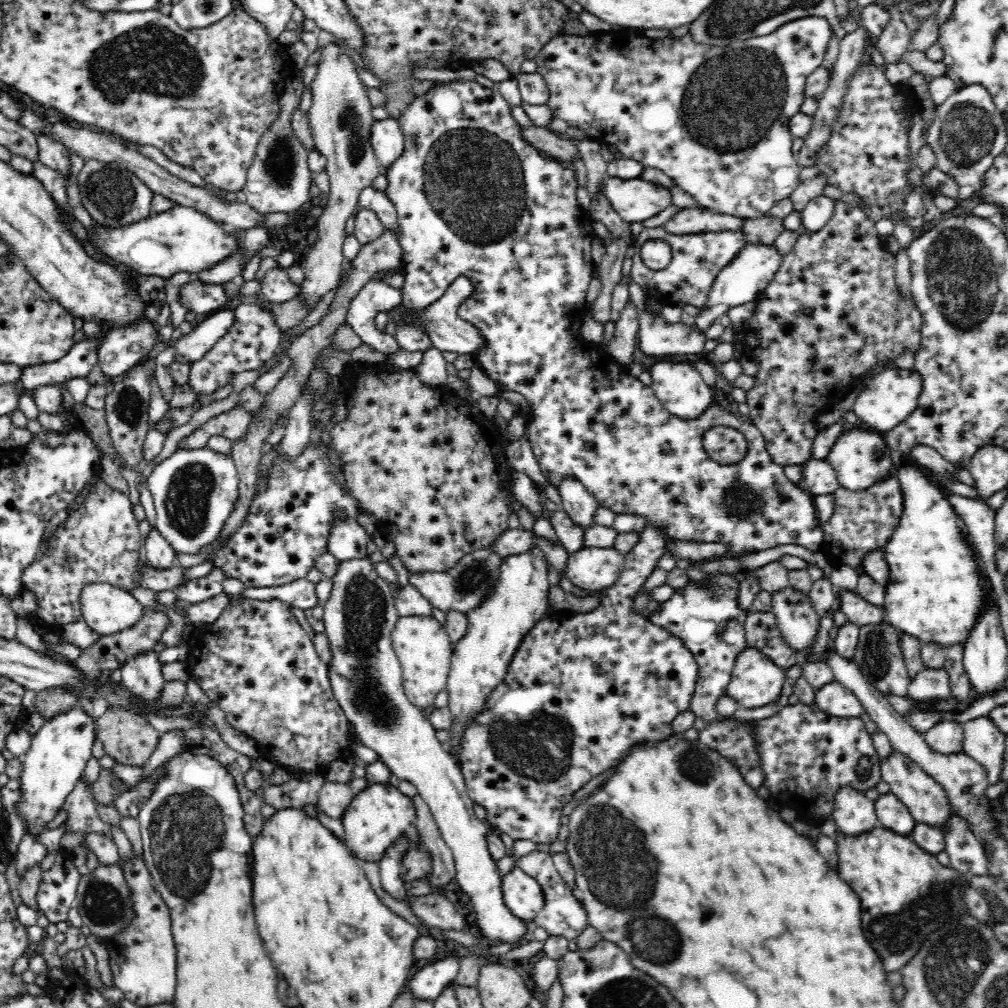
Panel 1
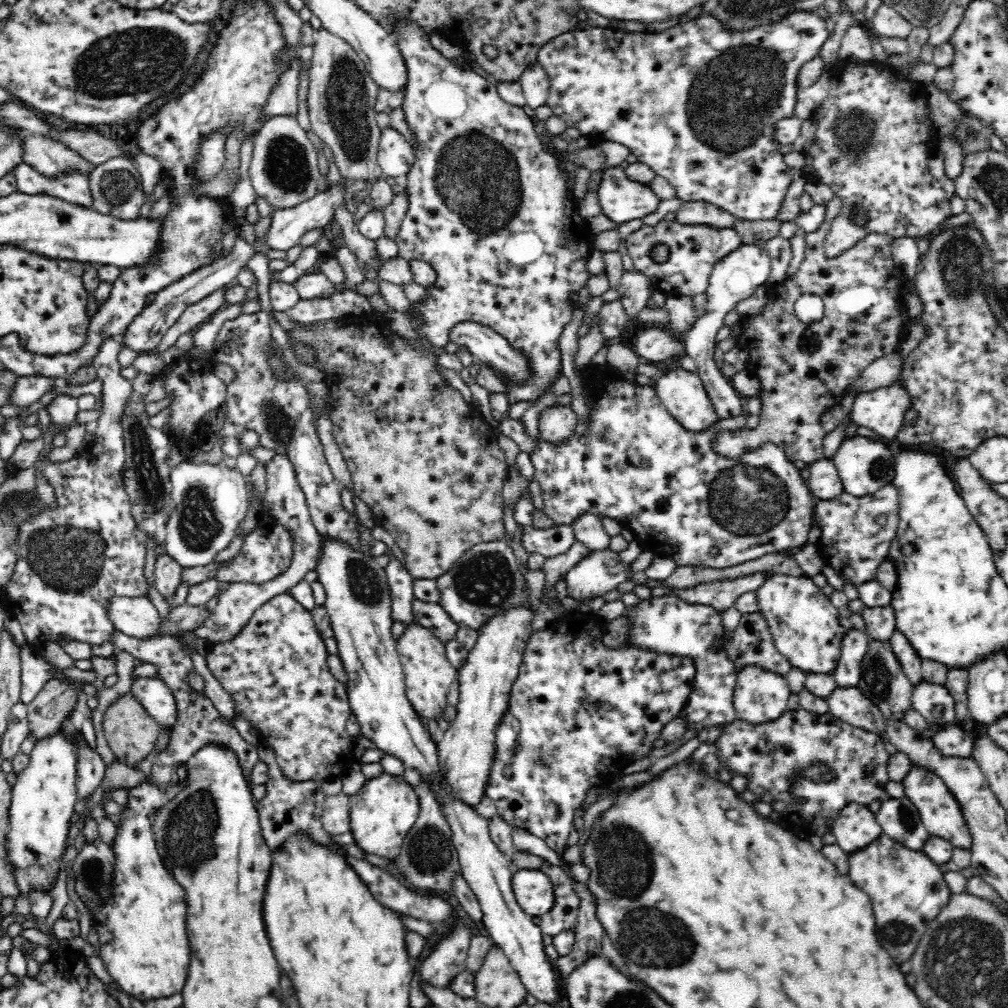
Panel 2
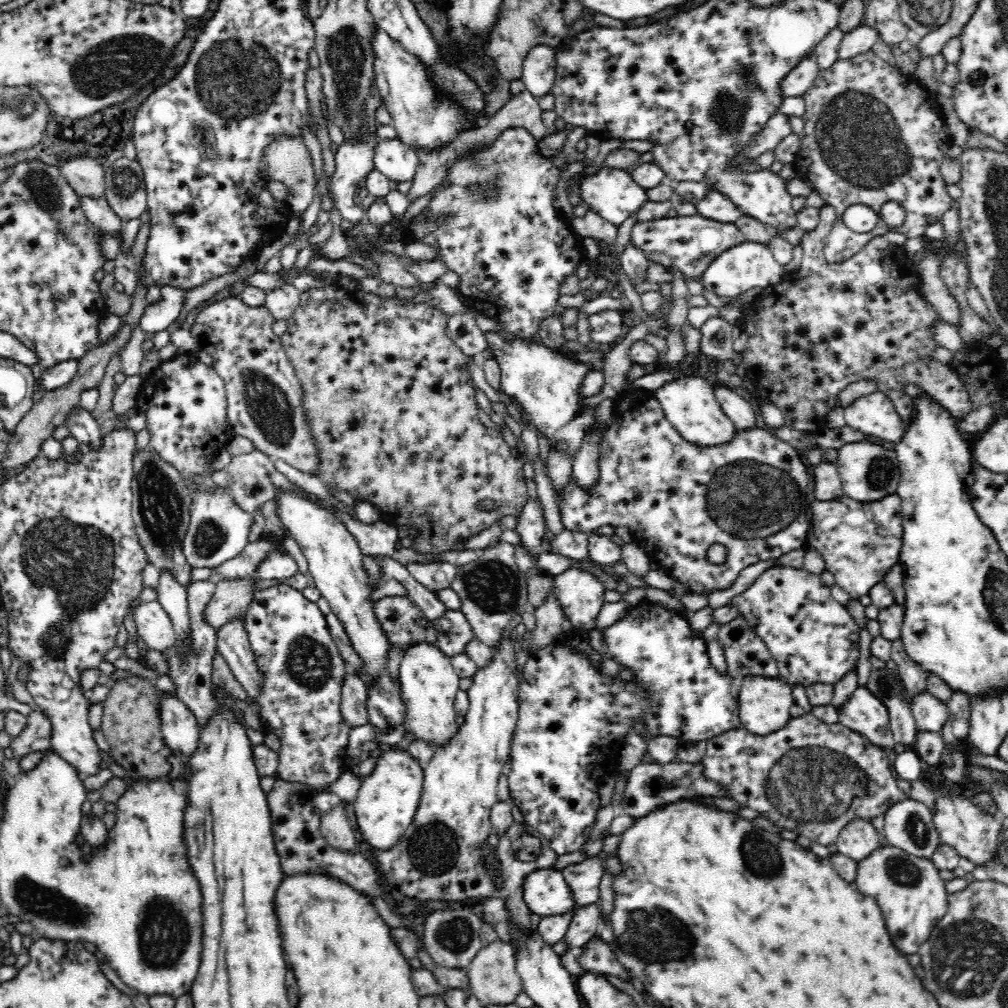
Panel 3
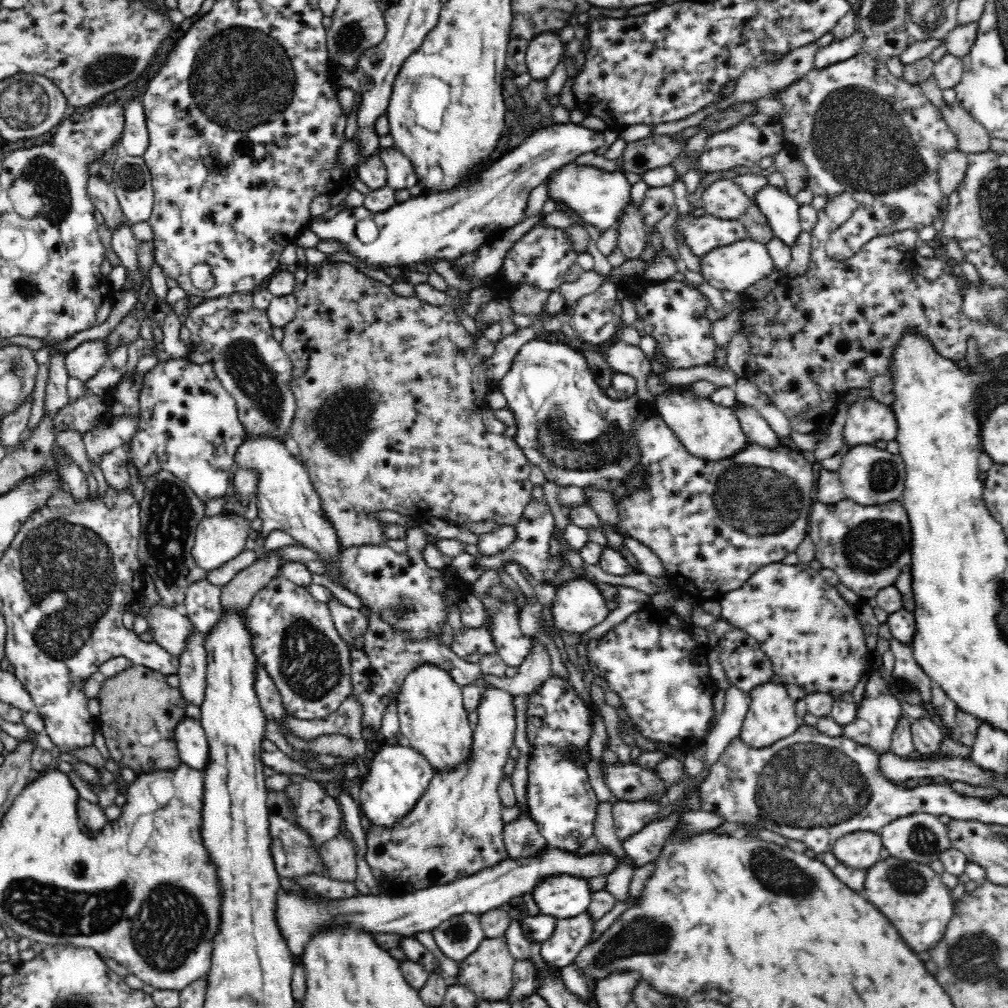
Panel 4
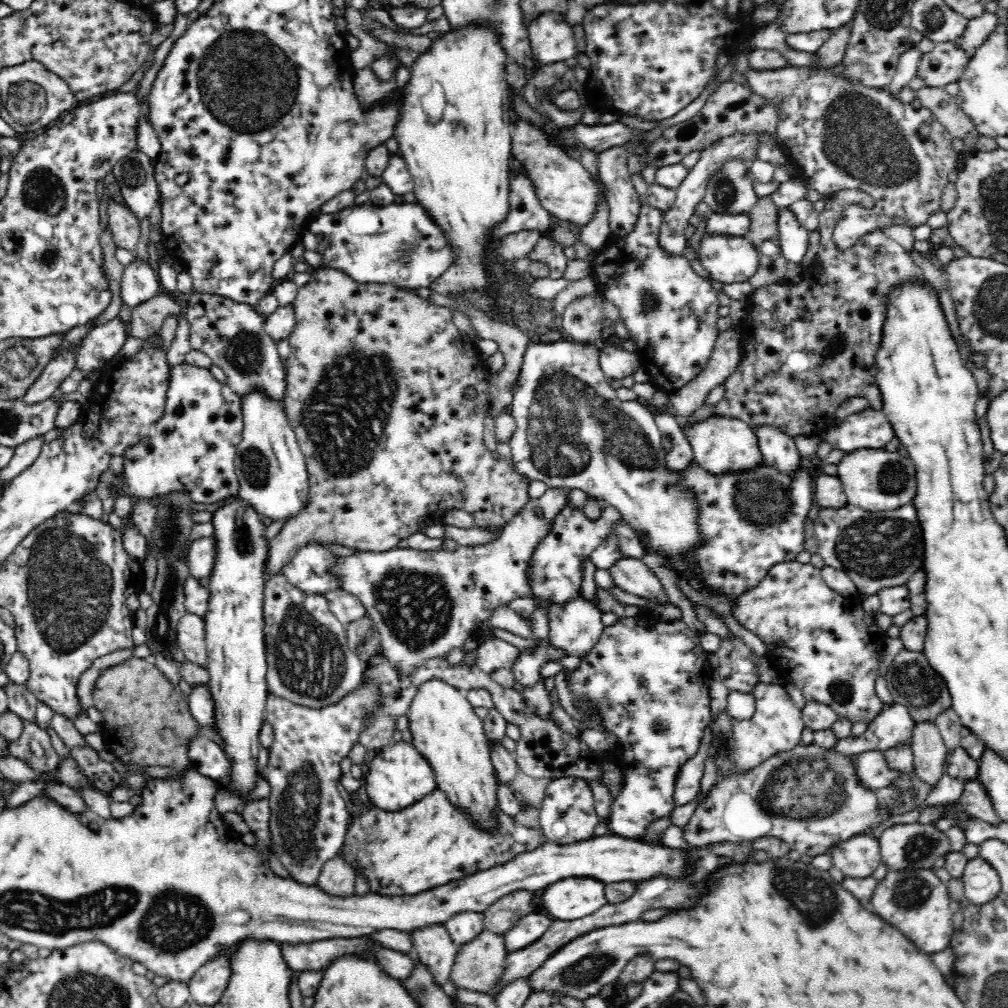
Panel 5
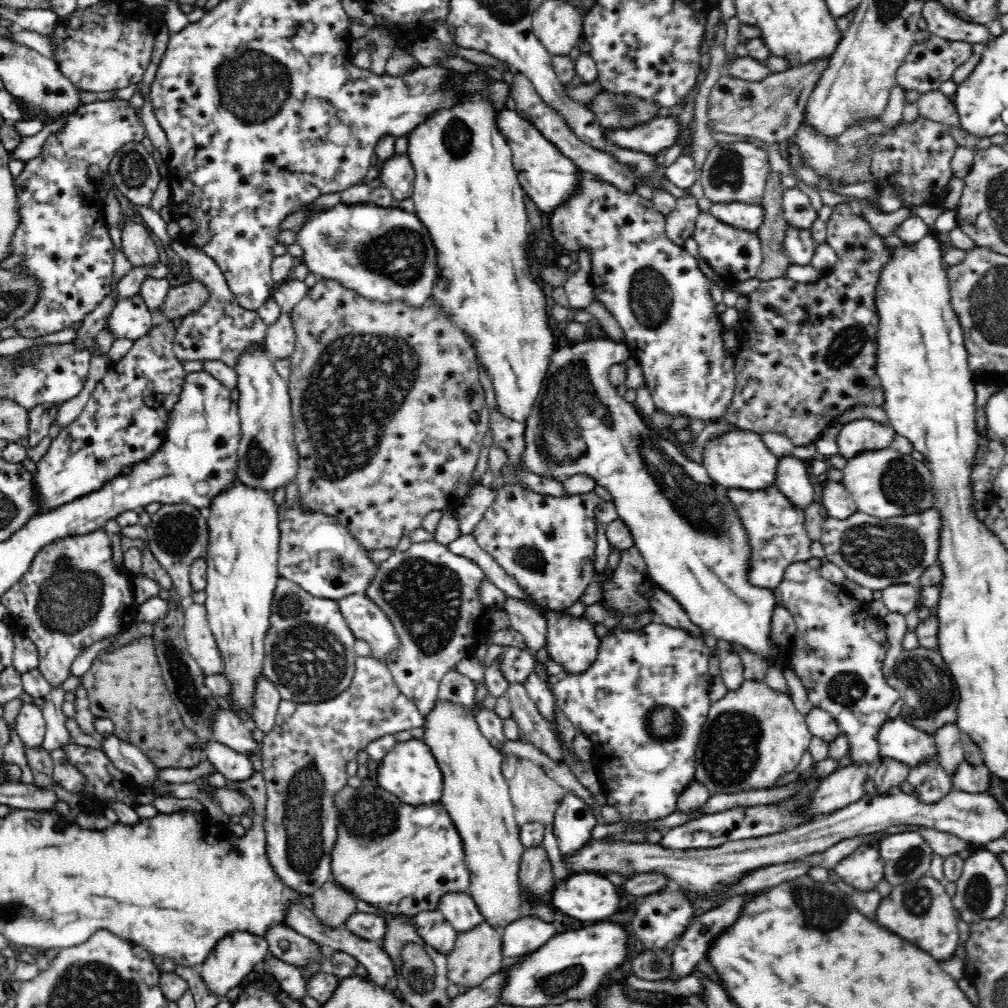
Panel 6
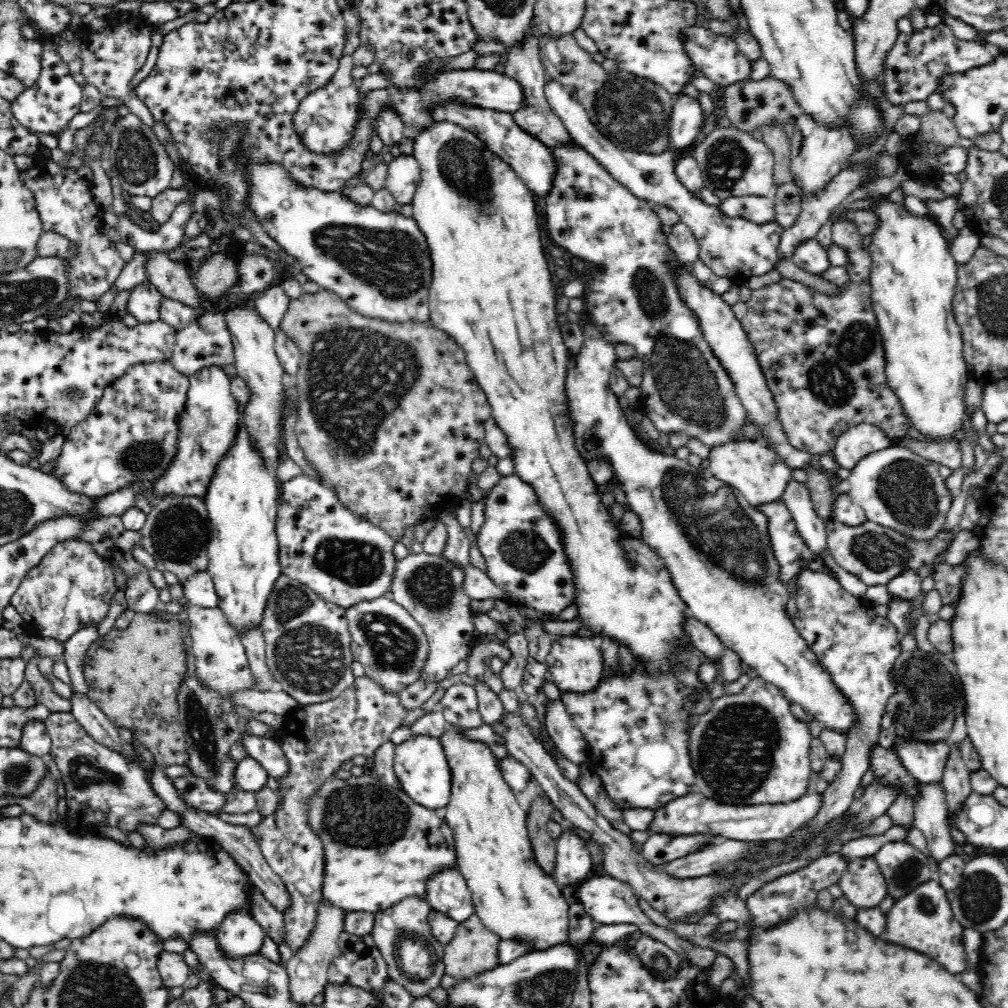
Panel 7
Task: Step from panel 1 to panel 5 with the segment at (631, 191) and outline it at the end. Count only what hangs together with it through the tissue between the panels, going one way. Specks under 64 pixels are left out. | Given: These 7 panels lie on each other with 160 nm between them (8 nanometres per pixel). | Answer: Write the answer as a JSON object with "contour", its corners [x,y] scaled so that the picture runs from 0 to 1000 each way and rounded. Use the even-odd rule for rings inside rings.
{"contour":[[[514,117],[510,121],[511,129],[507,135],[507,152],[511,159],[519,165],[531,185],[538,205],[546,213],[558,218],[564,218],[579,224],[593,210],[593,202],[602,200],[600,185],[587,175],[575,160],[563,154],[563,151],[549,145],[541,135],[540,129],[534,129],[526,121]]]}

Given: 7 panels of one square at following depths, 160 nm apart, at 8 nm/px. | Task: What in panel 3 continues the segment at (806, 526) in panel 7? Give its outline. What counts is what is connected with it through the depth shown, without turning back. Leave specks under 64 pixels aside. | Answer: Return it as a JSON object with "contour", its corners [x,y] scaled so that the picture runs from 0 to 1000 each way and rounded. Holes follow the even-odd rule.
{"contour":[[[714,380],[707,382],[706,388],[708,388],[710,398],[714,400],[718,412],[728,420],[731,426],[749,424],[750,409],[748,409],[741,393],[722,384],[720,381]]]}

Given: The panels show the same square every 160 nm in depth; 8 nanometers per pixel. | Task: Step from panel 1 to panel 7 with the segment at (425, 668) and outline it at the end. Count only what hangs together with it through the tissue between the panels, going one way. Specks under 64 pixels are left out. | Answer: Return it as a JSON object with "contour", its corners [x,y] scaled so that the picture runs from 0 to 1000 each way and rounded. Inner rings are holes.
{"contour":[[[447,719],[444,722],[440,722],[440,726],[435,730],[438,742],[440,743],[440,750],[444,755],[444,761],[446,761],[446,770],[448,771],[446,794],[442,798],[441,813],[444,815],[446,822],[449,824],[449,830],[451,833],[451,844],[453,849],[453,861],[458,866],[465,884],[469,891],[469,898],[471,906],[477,911],[478,917],[482,921],[485,921],[488,925],[491,925],[497,933],[506,933],[508,931],[523,933],[527,935],[527,939],[531,942],[542,942],[550,937],[556,937],[563,933],[563,900],[564,891],[562,887],[562,882],[557,880],[546,868],[540,868],[538,860],[530,853],[528,848],[528,838],[526,838],[526,832],[524,831],[524,823],[522,820],[523,808],[522,805],[515,799],[512,794],[511,786],[506,782],[506,779],[500,774],[498,765],[495,761],[495,754],[488,747],[488,743],[480,736],[474,736],[473,734],[466,734],[460,727],[460,722]]]}

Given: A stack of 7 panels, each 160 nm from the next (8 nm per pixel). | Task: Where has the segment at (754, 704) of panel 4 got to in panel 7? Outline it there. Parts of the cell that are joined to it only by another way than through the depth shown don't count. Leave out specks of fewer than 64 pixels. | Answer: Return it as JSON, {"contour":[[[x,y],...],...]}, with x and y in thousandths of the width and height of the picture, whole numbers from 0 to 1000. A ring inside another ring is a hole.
{"contour":[[[749,670],[733,688],[708,693],[705,704],[691,712],[684,730],[684,747],[689,763],[687,787],[696,787],[714,798],[773,799],[803,786],[800,778],[807,764],[803,753],[807,730],[802,719],[786,708],[784,699],[772,682]]]}

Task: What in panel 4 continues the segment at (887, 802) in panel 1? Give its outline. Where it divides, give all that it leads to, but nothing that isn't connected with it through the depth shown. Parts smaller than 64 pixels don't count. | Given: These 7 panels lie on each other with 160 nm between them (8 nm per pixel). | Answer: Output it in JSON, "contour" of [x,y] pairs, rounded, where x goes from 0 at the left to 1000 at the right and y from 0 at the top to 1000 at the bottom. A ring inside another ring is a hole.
{"contour":[[[905,806],[901,810],[893,810],[892,813],[879,817],[871,826],[876,838],[879,839],[885,849],[919,858],[931,853],[933,845],[943,840],[939,819],[935,817],[931,810],[920,806]]]}

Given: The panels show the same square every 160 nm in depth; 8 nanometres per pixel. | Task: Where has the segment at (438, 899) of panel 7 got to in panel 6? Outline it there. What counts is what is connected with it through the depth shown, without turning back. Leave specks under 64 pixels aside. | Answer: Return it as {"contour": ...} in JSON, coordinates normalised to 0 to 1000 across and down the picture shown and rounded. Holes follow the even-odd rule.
{"contour":[[[464,885],[444,886],[436,893],[437,904],[452,925],[462,925],[478,917],[480,908]]]}

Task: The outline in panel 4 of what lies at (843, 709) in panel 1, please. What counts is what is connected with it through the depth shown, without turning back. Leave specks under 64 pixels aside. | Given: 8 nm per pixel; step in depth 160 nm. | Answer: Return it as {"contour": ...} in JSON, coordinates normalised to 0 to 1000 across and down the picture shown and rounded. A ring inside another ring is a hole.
{"contour":[[[865,663],[861,670],[863,675],[861,675],[857,692],[849,702],[849,712],[843,718],[836,720],[836,729],[848,734],[851,738],[862,740],[867,746],[874,749],[883,744],[885,729],[891,718],[895,701],[893,701],[891,693],[883,688],[882,683],[873,672],[871,663]]]}

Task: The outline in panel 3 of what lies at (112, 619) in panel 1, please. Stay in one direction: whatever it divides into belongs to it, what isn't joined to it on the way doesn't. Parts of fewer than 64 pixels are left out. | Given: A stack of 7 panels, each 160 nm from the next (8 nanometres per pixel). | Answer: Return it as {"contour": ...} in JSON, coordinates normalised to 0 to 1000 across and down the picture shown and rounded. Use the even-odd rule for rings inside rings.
{"contour":[[[156,596],[140,597],[131,600],[131,615],[135,618],[137,631],[149,644],[163,646],[177,634],[168,610]]]}

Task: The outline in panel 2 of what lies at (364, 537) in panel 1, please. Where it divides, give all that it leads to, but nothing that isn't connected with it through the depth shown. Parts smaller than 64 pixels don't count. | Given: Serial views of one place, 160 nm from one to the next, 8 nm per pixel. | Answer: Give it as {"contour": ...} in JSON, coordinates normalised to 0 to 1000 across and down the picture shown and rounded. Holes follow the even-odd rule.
{"contour":[[[261,309],[253,311],[237,312],[235,315],[225,317],[213,335],[212,344],[209,347],[212,358],[224,359],[234,367],[234,375],[229,381],[225,381],[223,402],[226,405],[226,415],[233,423],[248,426],[257,432],[257,440],[273,450],[283,450],[291,460],[295,468],[295,477],[302,487],[308,516],[321,536],[337,537],[352,548],[359,548],[355,514],[347,505],[339,501],[337,495],[338,481],[332,475],[326,460],[324,459],[319,441],[313,434],[313,426],[310,422],[310,410],[308,410],[308,392],[304,384],[300,384],[298,378],[278,378],[270,374],[270,366],[264,360],[263,346],[270,335],[268,328],[269,314]]]}

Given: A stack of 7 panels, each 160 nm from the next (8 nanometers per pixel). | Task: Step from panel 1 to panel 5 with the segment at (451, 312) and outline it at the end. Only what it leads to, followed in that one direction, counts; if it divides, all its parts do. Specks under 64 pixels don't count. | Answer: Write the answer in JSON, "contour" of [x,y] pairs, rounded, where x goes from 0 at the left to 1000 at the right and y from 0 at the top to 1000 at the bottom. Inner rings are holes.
{"contour":[[[530,335],[518,354],[518,362],[514,371],[508,399],[502,405],[511,415],[512,425],[504,438],[507,444],[509,459],[514,468],[522,471],[527,477],[537,476],[548,484],[573,484],[585,493],[599,496],[611,503],[616,514],[625,521],[634,532],[640,532],[653,551],[667,563],[675,577],[677,588],[688,600],[700,600],[710,612],[715,609],[727,611],[725,591],[709,589],[699,583],[691,573],[691,564],[682,562],[673,556],[680,546],[692,543],[692,505],[687,487],[675,487],[671,476],[671,467],[661,469],[657,460],[661,449],[655,443],[655,427],[649,414],[639,399],[633,396],[619,399],[611,393],[611,386],[605,384],[601,373],[595,365],[593,347],[588,341],[562,339],[560,337],[536,340]]]}

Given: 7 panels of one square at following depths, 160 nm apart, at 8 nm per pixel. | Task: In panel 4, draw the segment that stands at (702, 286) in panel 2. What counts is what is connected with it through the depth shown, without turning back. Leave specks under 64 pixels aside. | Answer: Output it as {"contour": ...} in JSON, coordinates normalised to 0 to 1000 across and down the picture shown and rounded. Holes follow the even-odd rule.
{"contour":[[[695,210],[688,214],[674,212],[667,226],[671,239],[679,241],[694,258],[709,246],[740,237],[734,217],[718,218]]]}

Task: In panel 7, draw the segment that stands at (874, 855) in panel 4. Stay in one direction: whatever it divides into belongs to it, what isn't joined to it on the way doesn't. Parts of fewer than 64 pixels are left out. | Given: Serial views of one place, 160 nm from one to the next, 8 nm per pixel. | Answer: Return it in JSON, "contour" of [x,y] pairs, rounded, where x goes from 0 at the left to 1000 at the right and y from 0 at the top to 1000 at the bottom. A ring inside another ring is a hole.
{"contour":[[[867,849],[841,854],[839,865],[831,871],[830,876],[837,889],[852,901],[872,899],[881,886],[880,873]]]}

